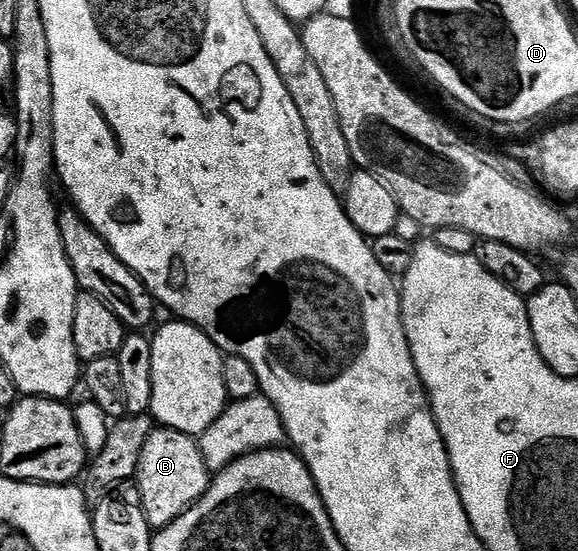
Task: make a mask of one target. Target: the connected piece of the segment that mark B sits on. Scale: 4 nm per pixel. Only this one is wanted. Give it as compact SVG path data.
M163 427L153 428L142 447L136 468L135 484L140 490L140 505L153 530L164 529L185 513L208 489L210 471L202 459L197 438Z

